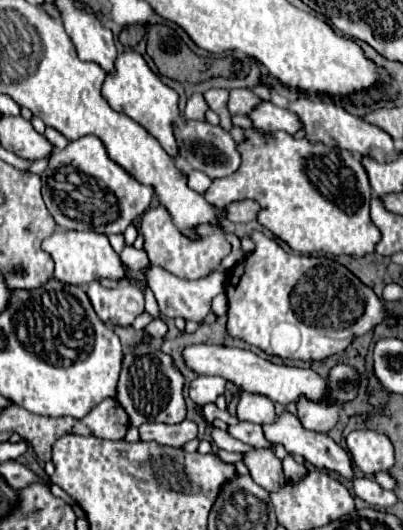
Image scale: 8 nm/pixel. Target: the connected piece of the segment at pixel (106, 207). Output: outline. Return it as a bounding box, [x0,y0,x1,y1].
[41,136,153,234]

